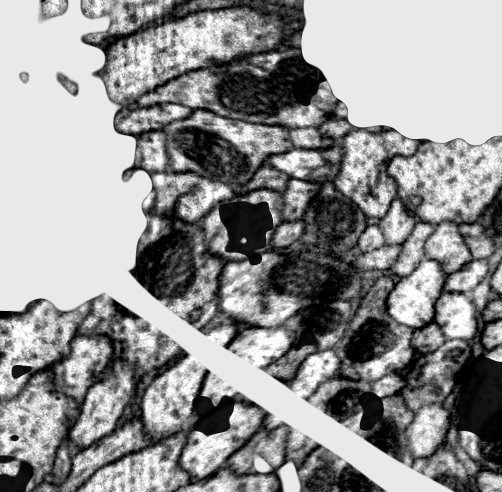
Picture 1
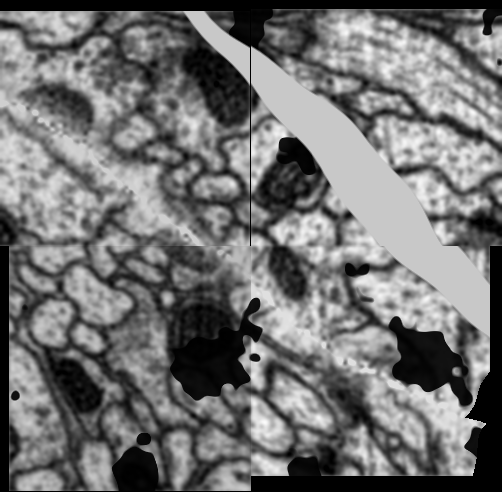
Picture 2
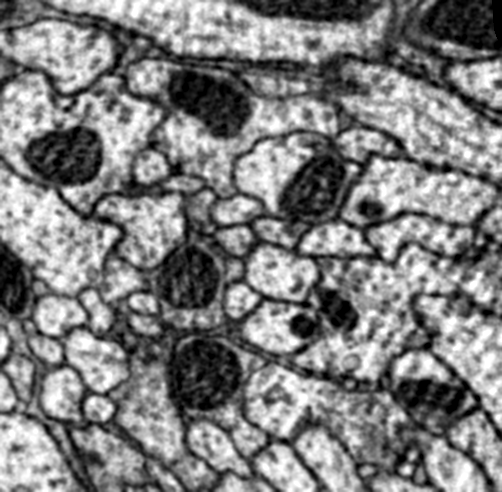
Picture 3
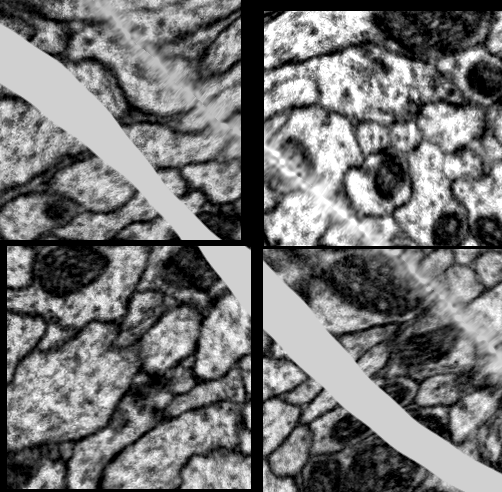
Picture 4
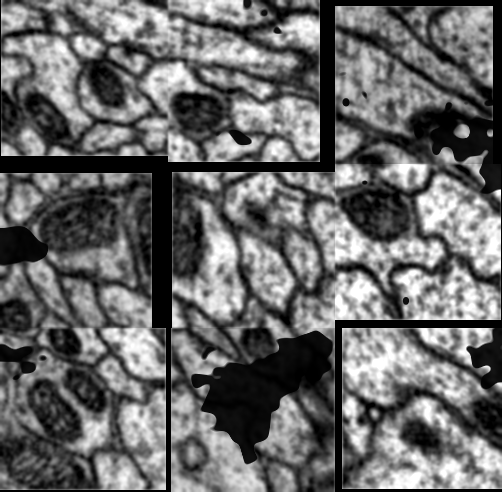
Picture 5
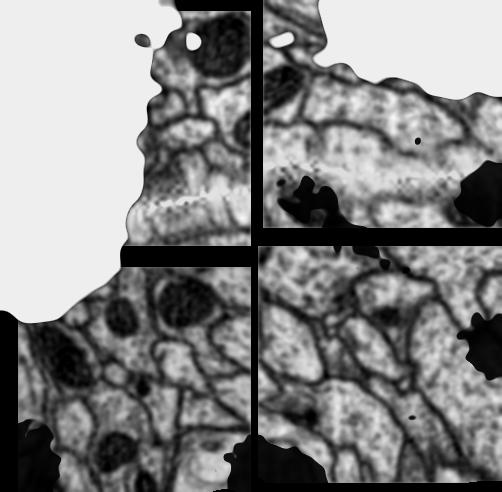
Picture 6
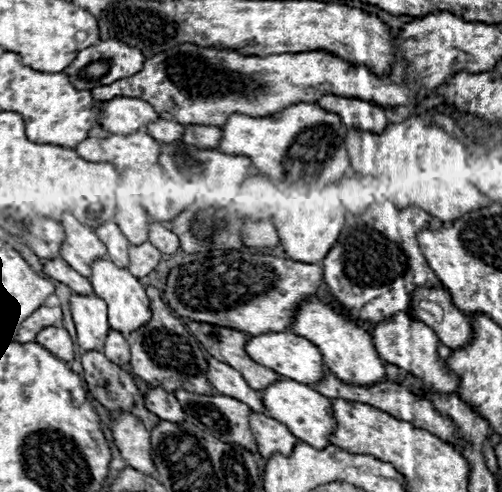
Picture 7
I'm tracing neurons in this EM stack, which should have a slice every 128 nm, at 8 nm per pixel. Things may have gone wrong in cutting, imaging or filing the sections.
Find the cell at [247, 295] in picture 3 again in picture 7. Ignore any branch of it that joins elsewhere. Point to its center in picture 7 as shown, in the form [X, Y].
[257, 235]

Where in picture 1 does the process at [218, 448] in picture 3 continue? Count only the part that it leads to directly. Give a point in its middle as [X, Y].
[320, 366]

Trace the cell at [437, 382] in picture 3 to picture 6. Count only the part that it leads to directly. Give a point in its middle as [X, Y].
[387, 293]

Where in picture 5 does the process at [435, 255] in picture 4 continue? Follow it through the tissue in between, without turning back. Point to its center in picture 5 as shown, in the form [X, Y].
[47, 178]

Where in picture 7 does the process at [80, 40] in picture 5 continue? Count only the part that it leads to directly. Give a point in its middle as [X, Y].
[166, 131]

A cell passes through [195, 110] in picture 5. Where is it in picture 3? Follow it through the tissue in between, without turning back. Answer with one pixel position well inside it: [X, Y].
[300, 177]

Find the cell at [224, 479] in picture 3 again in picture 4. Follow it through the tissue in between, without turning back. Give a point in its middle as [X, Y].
[291, 455]

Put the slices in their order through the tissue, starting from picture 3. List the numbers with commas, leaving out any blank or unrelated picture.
3, 2, 6, 1, 7, 4, 5

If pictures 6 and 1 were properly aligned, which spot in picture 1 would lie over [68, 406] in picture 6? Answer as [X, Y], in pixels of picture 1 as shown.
[422, 425]

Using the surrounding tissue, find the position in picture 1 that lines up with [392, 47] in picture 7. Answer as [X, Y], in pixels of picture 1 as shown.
[126, 69]

